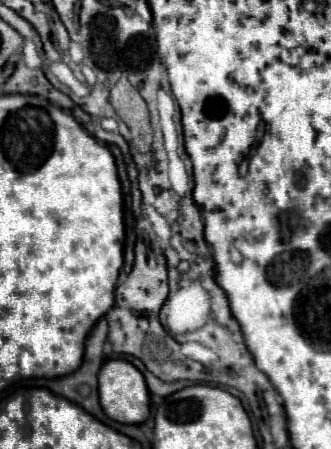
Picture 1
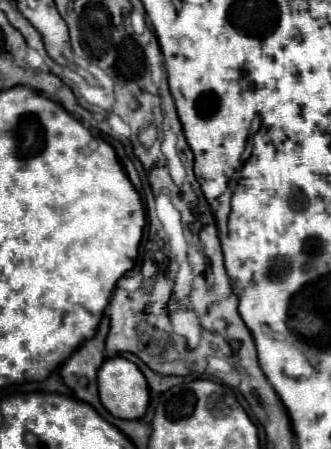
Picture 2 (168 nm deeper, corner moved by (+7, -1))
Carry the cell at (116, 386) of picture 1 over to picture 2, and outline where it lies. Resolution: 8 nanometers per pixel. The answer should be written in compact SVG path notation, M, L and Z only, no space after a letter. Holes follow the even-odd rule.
M109 358L99 368L99 396L103 406L117 418L143 418L149 404L147 380L127 358Z

